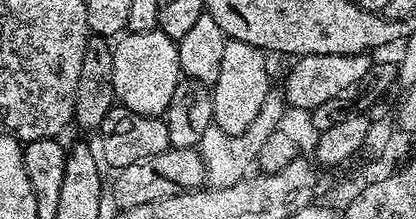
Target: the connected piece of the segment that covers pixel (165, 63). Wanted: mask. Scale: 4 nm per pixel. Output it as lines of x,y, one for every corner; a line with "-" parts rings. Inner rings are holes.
158,29
146,33
128,31
115,40
112,47
114,89
119,106
143,115
163,116
175,87
182,80
177,40

